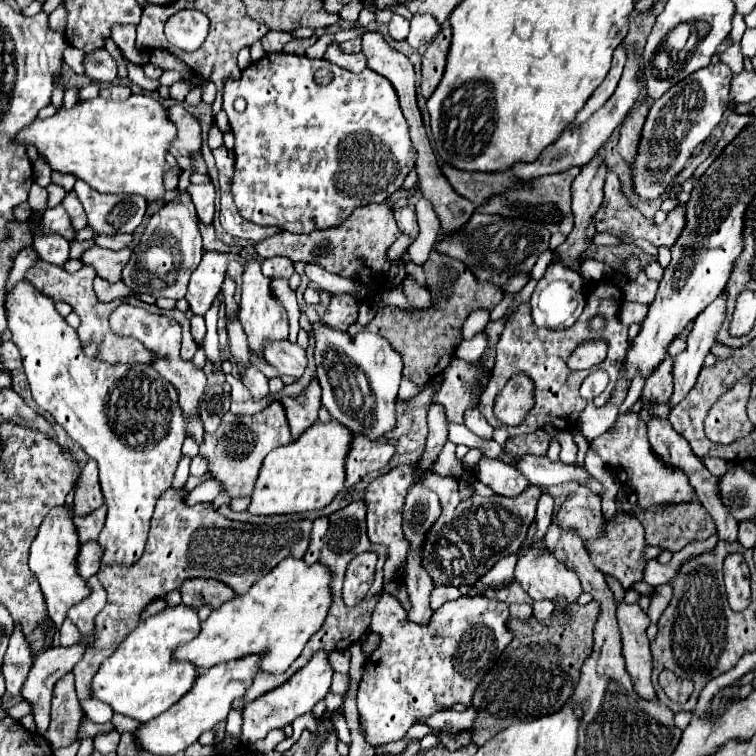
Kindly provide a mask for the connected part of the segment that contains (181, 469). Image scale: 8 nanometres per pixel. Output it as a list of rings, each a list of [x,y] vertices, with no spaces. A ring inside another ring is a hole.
[[[190,458],[186,460],[180,460],[178,468],[176,468],[176,474],[174,474],[174,482],[172,482],[172,490],[180,490],[184,484],[186,484],[186,478],[188,478],[188,466],[190,466]]]

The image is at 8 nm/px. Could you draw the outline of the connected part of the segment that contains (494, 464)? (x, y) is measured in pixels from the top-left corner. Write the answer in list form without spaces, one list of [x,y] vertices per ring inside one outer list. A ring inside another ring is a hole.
[[[486,456],[480,458],[476,466],[476,476],[482,484],[490,486],[500,496],[518,496],[528,488],[528,480],[520,470],[508,466],[500,460],[490,460]]]

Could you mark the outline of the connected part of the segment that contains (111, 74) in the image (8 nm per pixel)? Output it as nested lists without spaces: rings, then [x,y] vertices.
[[[106,50],[90,52],[84,60],[84,66],[86,66],[86,76],[90,76],[96,82],[116,80],[116,74],[118,74],[116,62],[112,60],[112,56]]]

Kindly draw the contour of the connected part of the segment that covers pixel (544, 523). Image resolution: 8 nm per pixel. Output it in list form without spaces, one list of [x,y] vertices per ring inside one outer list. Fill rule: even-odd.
[[[542,494],[540,502],[538,502],[538,510],[536,510],[536,520],[534,520],[536,524],[540,524],[540,530],[534,532],[536,542],[542,540],[542,536],[546,534],[550,520],[552,520],[552,512],[554,512],[554,498],[548,496],[548,494]]]

